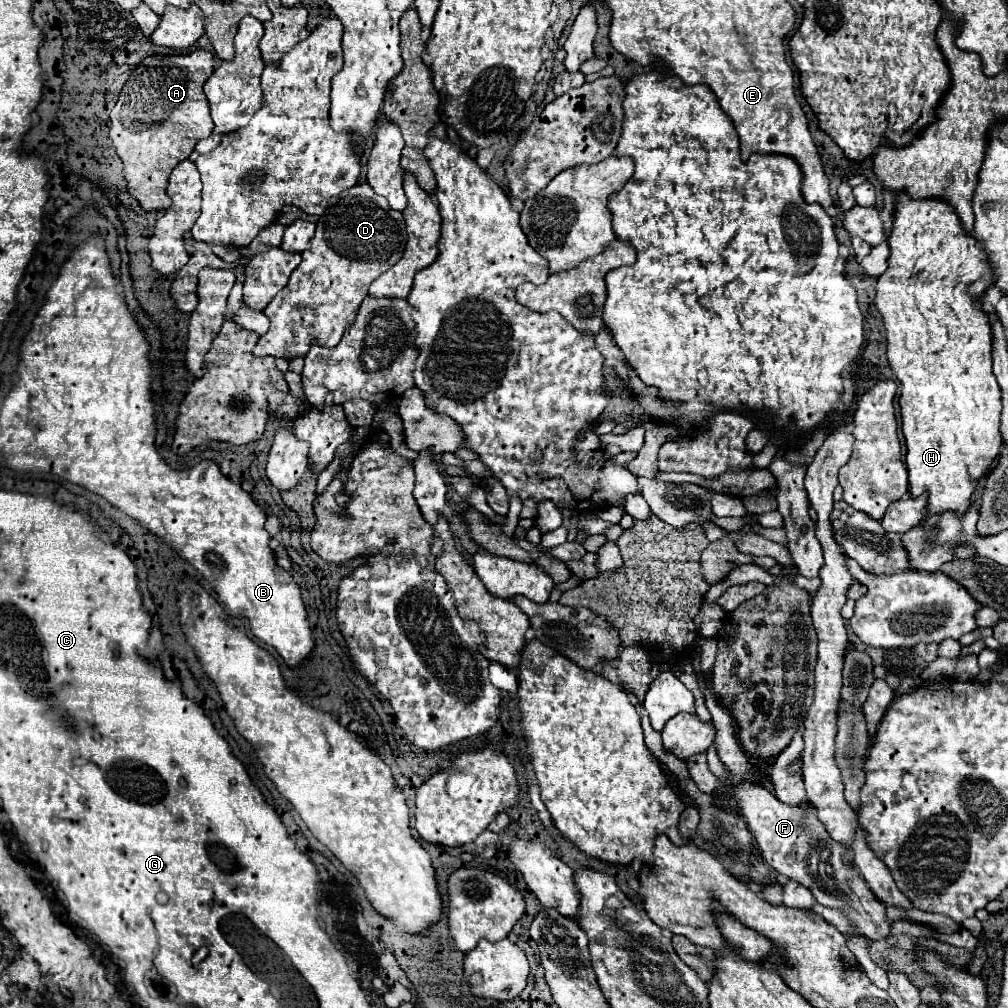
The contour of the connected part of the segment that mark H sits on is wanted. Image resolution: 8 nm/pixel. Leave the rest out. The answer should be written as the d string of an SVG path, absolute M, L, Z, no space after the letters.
M900 194L896 196L896 210L894 210L894 224L892 232L888 236L888 246L890 246L890 258L888 258L888 270L878 278L876 284L876 308L882 314L884 326L886 326L886 336L888 336L888 366L896 374L896 378L902 382L900 384L900 412L902 412L902 432L906 440L906 468L908 468L908 484L910 484L910 496L918 498L922 494L928 494L928 504L924 518L930 518L934 514L942 514L946 510L954 512L956 516L964 516L968 508L974 502L974 492L978 482L986 476L988 468L992 462L998 458L1000 448L1004 444L1002 434L1000 434L1000 412L1002 412L1002 402L1000 402L1000 388L998 382L994 380L992 374L992 334L990 334L990 322L988 316L980 310L978 296L986 292L992 286L992 268L986 264L986 252L982 244L972 238L970 234L964 232L962 224L958 222L958 216L954 214L950 204L944 204L942 200L910 200L910 196Z

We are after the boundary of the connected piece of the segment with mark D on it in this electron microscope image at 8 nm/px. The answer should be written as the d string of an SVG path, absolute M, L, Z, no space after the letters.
M356 184L354 188L334 196L330 200L326 212L316 222L316 236L314 248L302 254L300 266L292 272L290 282L282 292L278 292L272 302L264 308L266 316L270 318L270 330L264 338L258 340L256 348L252 350L254 356L272 356L272 358L304 358L310 346L316 342L318 346L334 348L338 346L340 338L344 336L346 328L356 318L356 310L362 300L368 296L368 286L388 268L392 268L406 250L406 230L404 230L404 216L388 206L388 202L378 196L368 184Z

